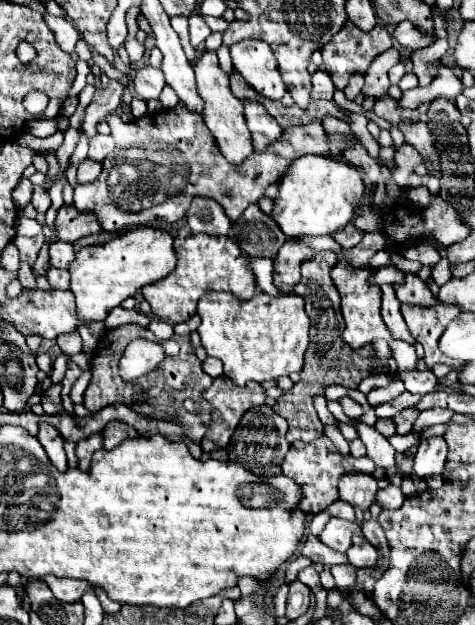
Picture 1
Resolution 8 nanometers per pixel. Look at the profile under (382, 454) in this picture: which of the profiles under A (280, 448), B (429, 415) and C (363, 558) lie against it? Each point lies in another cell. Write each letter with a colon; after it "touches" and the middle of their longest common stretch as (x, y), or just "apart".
A: apart
B: apart
C: apart

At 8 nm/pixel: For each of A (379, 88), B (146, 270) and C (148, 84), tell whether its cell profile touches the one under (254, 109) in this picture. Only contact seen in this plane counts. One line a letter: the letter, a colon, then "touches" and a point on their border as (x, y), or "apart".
A: apart
B: apart
C: apart

